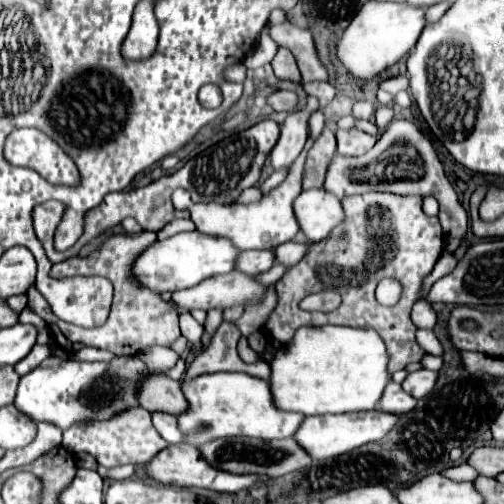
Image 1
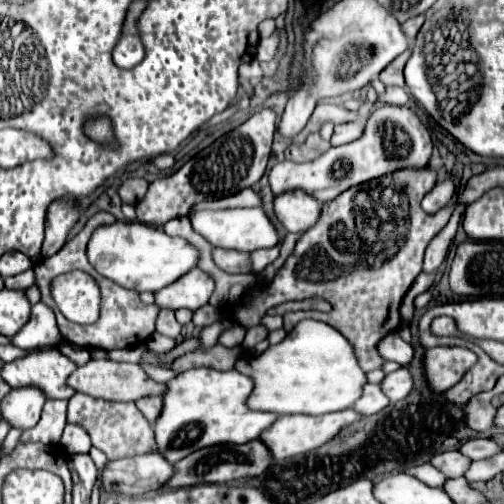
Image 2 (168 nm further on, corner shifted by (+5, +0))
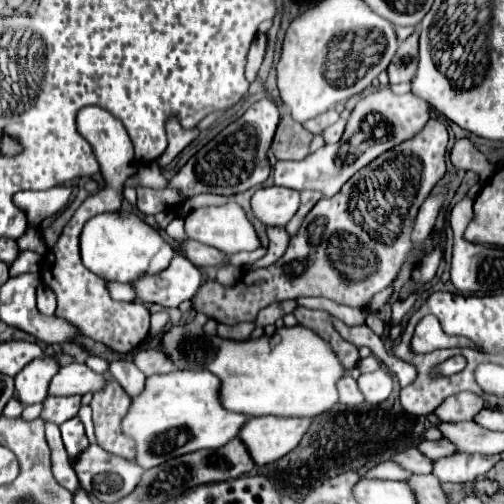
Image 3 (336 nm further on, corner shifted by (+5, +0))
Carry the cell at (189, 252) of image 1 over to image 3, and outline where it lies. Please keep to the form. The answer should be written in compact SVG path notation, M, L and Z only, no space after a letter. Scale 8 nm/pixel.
M116 211L94 215L90 221L86 221L80 233L80 255L82 263L98 277L106 281L130 283L138 277L156 275L166 269L176 251L158 229L150 227L136 213Z

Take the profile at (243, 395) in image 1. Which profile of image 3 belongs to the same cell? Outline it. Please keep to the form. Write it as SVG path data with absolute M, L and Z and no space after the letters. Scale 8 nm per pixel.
M206 369L146 377L146 389L138 397L132 397L130 409L122 419L122 433L136 445L136 465L150 469L198 449L218 449L234 439L248 417L226 411L220 403L218 389L218 377Z

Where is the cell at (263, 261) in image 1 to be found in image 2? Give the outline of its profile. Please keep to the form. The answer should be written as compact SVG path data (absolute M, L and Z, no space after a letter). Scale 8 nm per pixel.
M214 249L214 263L226 273L252 273L250 271L250 253L234 249Z

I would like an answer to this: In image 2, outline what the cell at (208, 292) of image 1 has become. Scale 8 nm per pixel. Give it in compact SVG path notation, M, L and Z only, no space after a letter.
M194 267L166 289L160 289L156 293L156 303L164 309L176 311L180 307L186 307L190 311L196 311L208 303L208 299L214 293L214 287L214 279L206 275L202 269Z

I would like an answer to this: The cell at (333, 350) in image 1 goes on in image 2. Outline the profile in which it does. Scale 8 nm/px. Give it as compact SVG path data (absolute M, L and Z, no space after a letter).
M304 319L282 343L268 347L262 355L240 359L236 369L254 379L254 391L248 399L250 409L276 415L324 415L350 409L366 385L366 373L360 369L354 347L334 327Z

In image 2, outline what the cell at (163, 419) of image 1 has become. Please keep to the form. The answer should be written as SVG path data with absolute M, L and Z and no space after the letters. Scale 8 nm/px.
M144 397L144 399L138 399L136 407L142 411L142 415L152 425L160 417L160 413L162 413L162 399L160 397Z

